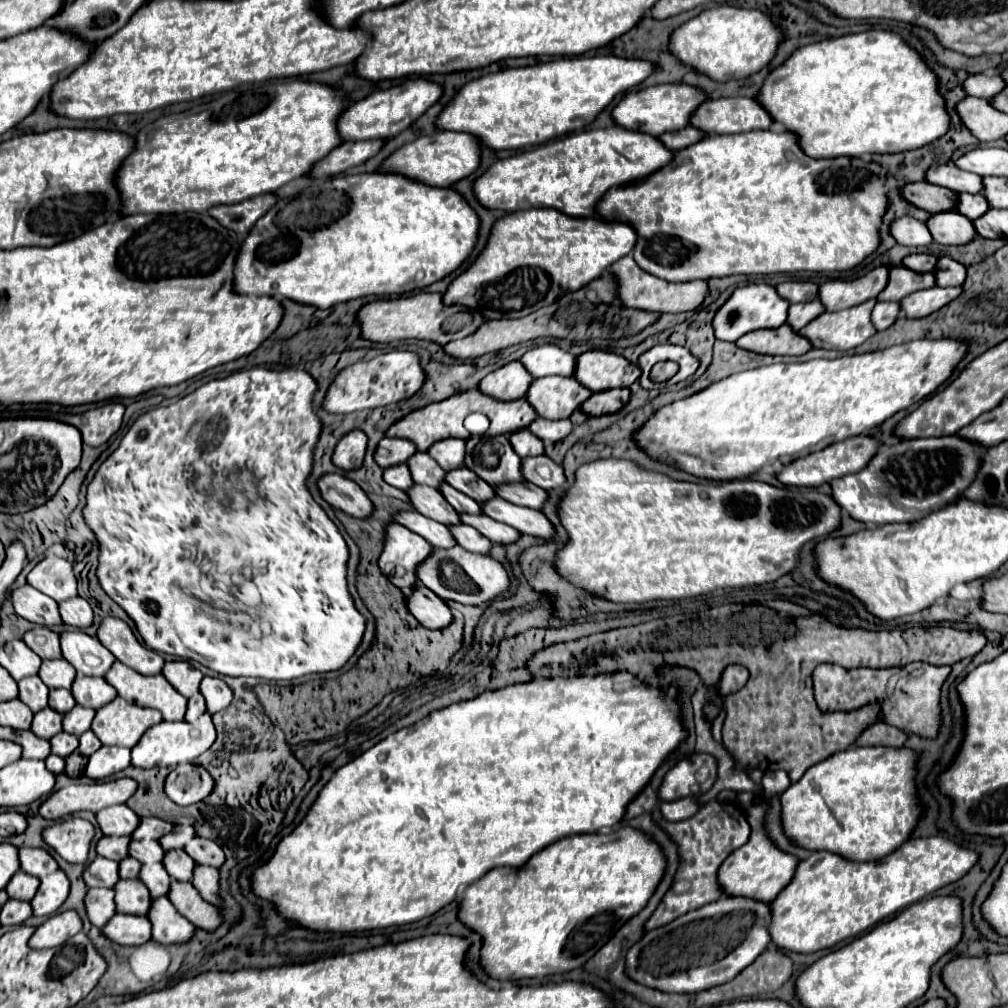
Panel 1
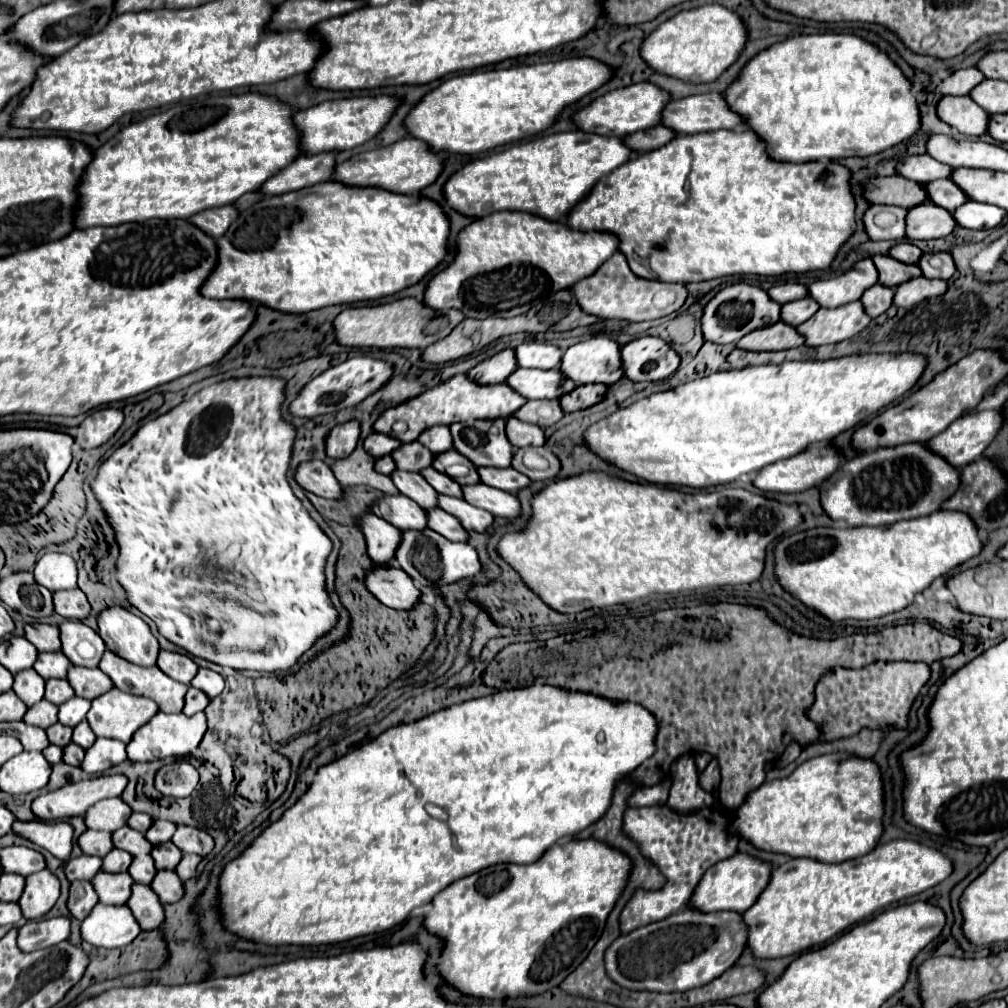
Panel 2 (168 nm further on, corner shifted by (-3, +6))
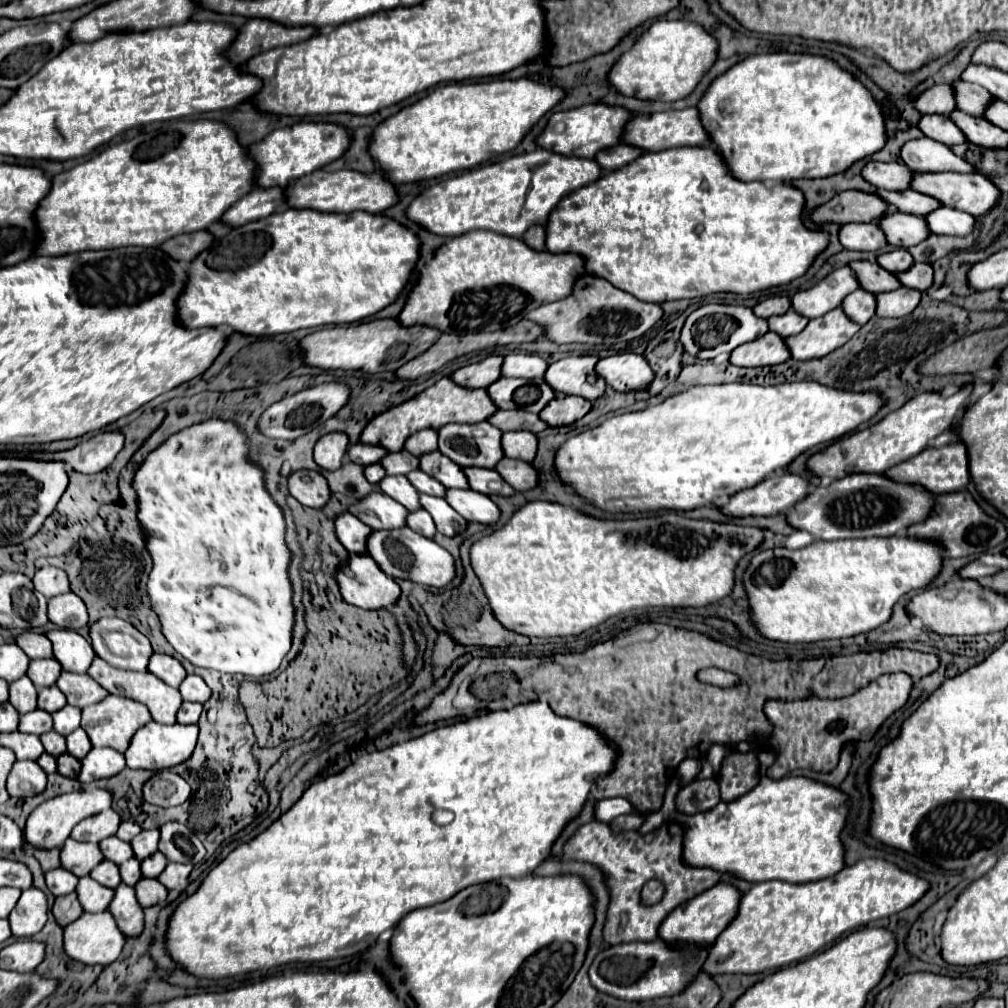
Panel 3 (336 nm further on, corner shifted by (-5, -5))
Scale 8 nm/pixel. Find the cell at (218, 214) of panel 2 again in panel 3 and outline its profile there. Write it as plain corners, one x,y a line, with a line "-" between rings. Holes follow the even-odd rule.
195,231
193,235
179,235
161,245
161,251
165,251
171,259
181,259
181,263
191,263
195,255
205,251
211,245
213,237
207,231

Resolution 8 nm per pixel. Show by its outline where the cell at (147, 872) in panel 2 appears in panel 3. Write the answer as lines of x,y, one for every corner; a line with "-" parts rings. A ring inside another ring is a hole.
129,859
129,861
121,863
119,871
121,871
121,881
131,885
131,887
141,879
141,869
139,869
139,861
137,859

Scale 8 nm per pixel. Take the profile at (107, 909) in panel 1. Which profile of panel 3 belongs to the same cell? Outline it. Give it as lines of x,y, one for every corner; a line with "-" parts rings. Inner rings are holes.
73,893
57,897
55,903
53,903
53,917
57,919
57,923
61,927
65,927
71,921
75,921
81,913
83,913
83,909
81,909
81,905
77,901
77,895
73,895

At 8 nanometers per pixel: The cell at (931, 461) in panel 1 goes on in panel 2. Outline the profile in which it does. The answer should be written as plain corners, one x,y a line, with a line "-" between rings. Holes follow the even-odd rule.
909,442
889,448
877,448
873,452
857,454
847,460
831,478
829,484
821,488
823,510
843,526
889,526
899,520
929,516
939,510
943,500
949,500
959,490
959,470
943,460
939,454
931,452
921,442

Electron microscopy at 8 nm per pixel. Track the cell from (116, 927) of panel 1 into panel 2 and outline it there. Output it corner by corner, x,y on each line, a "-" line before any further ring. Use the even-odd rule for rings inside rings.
97,904
81,922
81,936
93,946
119,948
131,944
141,928
127,906

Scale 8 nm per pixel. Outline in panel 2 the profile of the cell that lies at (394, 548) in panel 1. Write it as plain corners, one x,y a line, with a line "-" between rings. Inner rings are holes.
367,514
361,520
361,528
367,540
367,552
375,566
385,568
395,558
395,548
399,548
399,540
403,538
403,530
387,524
387,520
377,518
375,514

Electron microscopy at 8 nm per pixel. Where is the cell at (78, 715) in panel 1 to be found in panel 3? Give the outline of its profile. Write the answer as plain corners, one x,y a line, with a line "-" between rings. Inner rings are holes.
63,707
61,711
55,711
53,715
53,729
59,733
59,735
69,735
71,731
75,731
81,723
81,709
79,707

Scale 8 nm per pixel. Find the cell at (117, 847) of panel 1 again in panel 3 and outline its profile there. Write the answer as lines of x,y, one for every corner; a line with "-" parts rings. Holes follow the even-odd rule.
67,839
61,847
61,867
73,871
73,875
83,877
103,861
103,853
95,843
79,843
75,839

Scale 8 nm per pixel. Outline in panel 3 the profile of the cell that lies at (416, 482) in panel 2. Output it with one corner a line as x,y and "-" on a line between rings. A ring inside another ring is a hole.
387,475
387,479
381,481
379,489
393,497
397,503
401,503
403,507
407,507
409,511
417,511
421,509
419,505
419,499
417,499
417,489
401,475

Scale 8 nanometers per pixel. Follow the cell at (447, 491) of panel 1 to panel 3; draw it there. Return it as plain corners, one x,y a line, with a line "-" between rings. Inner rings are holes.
413,471
407,475
409,483
419,491
419,493
427,493
427,495
435,495
435,497
445,497
445,487
441,483
437,483
437,479
425,475
423,471

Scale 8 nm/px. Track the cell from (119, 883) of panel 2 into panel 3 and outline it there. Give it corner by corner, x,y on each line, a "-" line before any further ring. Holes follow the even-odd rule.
81,877
77,887
75,887
75,893
79,897
81,907
89,913
105,911
107,905
111,903
111,899
113,899
113,889
107,889
103,885
99,885
91,877

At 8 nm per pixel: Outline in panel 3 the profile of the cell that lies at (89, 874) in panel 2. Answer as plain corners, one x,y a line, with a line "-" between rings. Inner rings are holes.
57,867
57,869
45,873
45,883
47,883
49,891
51,891
55,897
57,897
57,895
67,895
69,891
73,891
75,885
77,885
77,881
79,881
79,879
77,879
71,871
67,871
67,869
63,869
63,867

